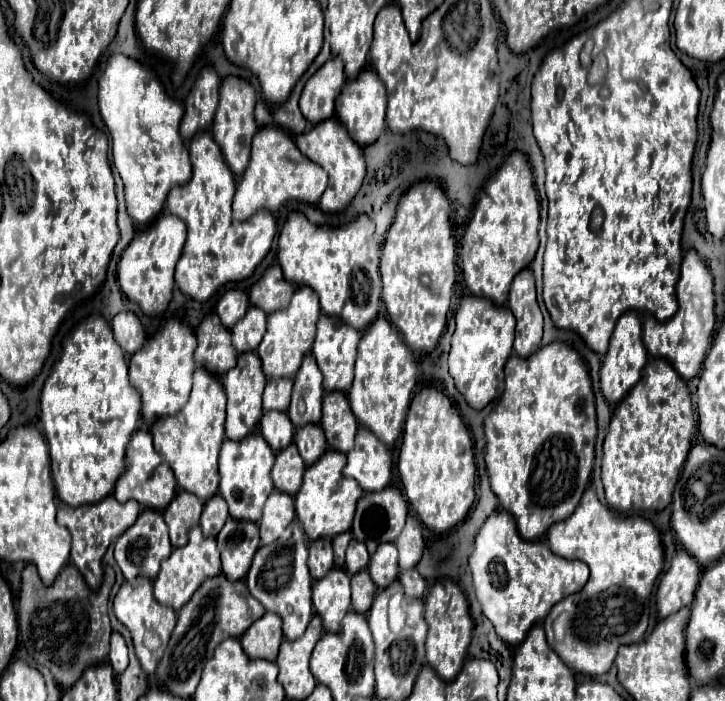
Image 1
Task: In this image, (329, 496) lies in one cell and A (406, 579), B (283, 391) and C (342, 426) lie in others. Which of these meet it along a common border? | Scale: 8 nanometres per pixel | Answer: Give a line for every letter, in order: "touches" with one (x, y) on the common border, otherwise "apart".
A: apart
B: apart
C: touches (337, 450)

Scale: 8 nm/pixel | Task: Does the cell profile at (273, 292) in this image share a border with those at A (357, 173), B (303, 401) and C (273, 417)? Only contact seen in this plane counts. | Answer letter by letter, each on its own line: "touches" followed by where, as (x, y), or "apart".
A: apart
B: apart
C: apart

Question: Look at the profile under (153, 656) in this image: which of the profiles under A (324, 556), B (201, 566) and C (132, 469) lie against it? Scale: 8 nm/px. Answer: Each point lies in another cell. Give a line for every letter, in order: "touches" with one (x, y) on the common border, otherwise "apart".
A: apart
B: touches (161, 602)
C: apart

